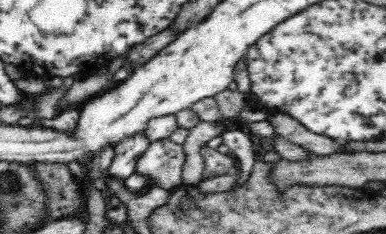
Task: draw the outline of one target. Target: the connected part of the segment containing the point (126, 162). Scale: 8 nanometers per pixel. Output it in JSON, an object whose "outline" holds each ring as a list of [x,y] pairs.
{"outline":[[[145,130],[122,138],[115,146],[115,158],[108,168],[109,173],[124,179],[135,174],[137,160],[143,156],[143,152],[149,148],[150,144],[151,139]]]}

